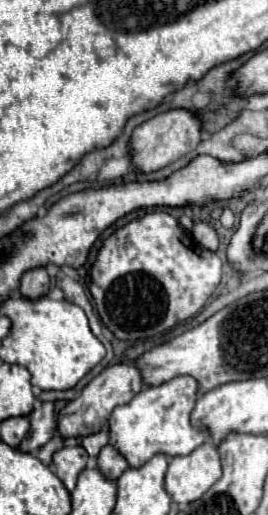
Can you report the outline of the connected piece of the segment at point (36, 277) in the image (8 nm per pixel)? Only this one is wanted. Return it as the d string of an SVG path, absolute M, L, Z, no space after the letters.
M34 267L20 277L20 293L28 299L38 299L48 293L50 277L44 267Z

